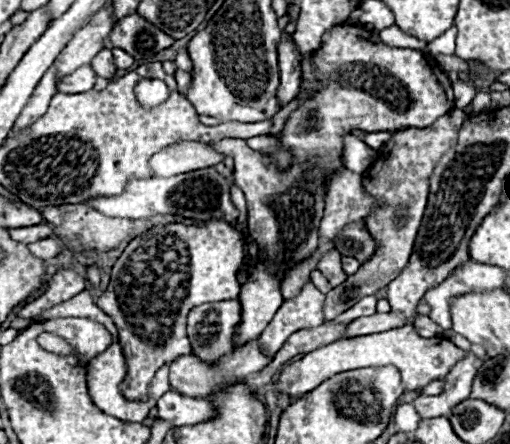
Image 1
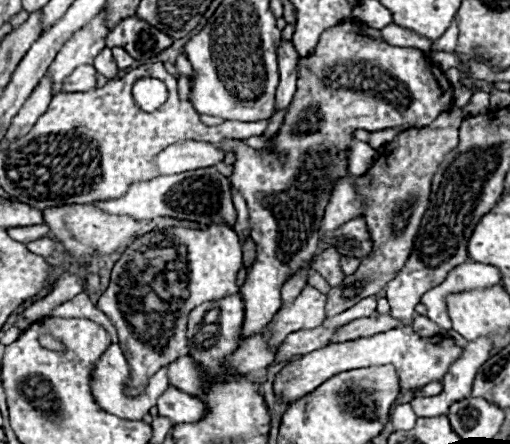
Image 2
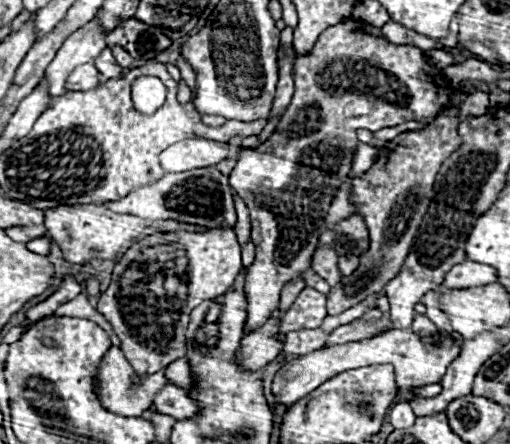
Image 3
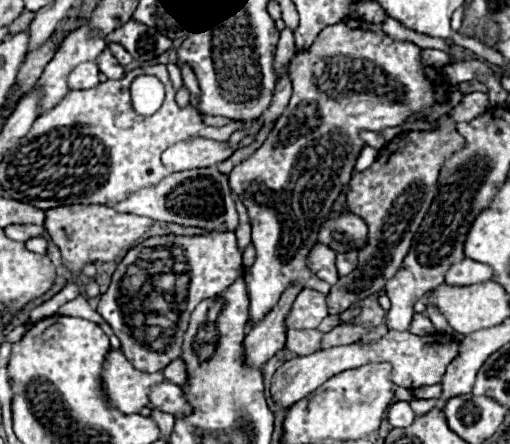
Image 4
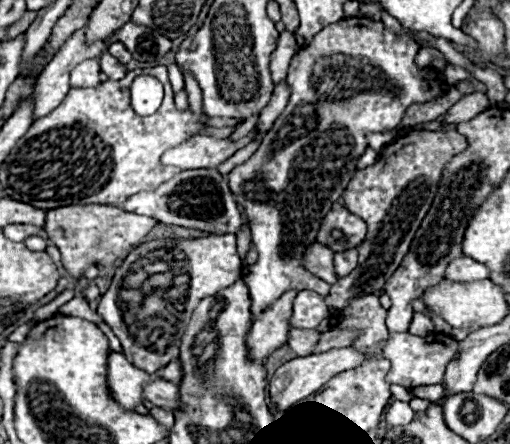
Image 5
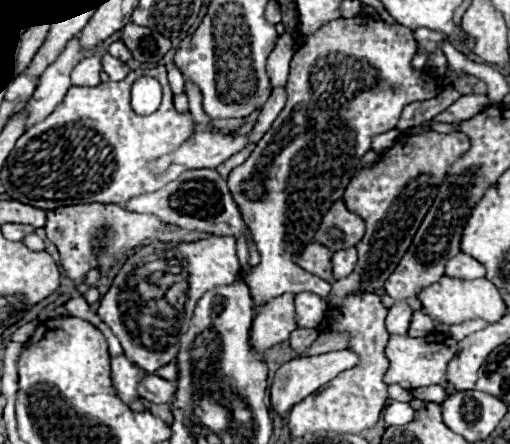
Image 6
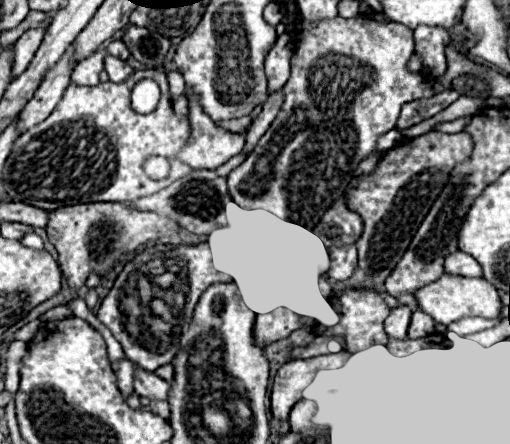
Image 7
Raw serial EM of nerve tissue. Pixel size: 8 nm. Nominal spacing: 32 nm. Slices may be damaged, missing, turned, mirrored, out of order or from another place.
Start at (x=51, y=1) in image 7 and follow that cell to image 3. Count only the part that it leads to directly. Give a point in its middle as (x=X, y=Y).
(x=34, y=0)

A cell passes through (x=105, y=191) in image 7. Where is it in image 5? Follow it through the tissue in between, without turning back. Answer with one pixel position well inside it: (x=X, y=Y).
(x=94, y=149)

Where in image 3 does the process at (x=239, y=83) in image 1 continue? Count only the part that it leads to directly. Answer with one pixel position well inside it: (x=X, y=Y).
(x=235, y=62)

